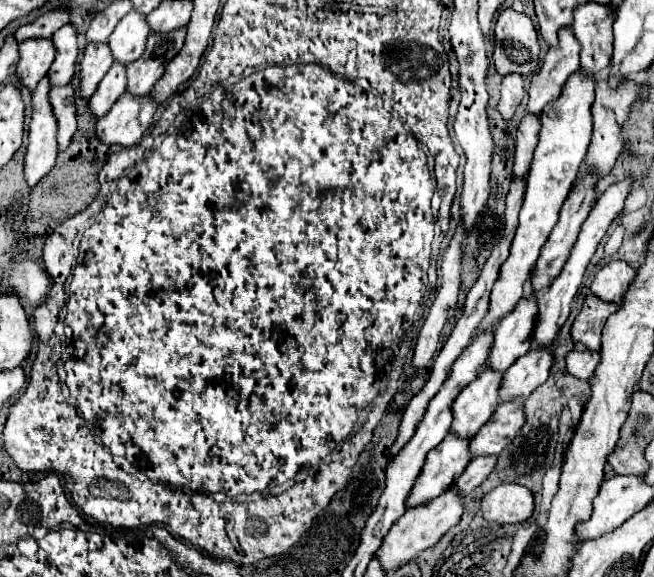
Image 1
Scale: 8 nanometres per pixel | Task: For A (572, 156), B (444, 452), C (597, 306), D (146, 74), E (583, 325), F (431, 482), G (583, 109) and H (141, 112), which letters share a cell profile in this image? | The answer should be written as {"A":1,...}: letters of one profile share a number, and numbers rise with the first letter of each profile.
{"A":1,"B":2,"C":3,"D":4,"E":3,"F":2,"G":1,"H":5}

